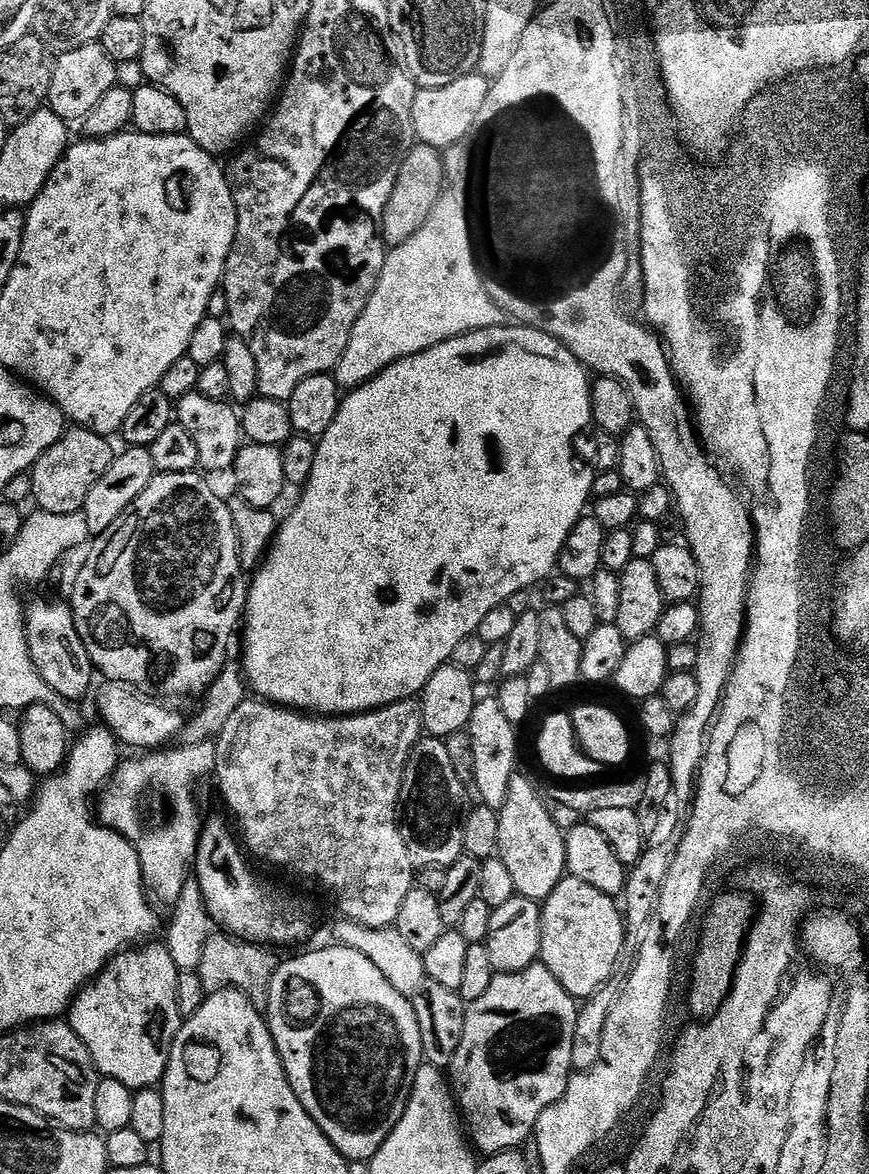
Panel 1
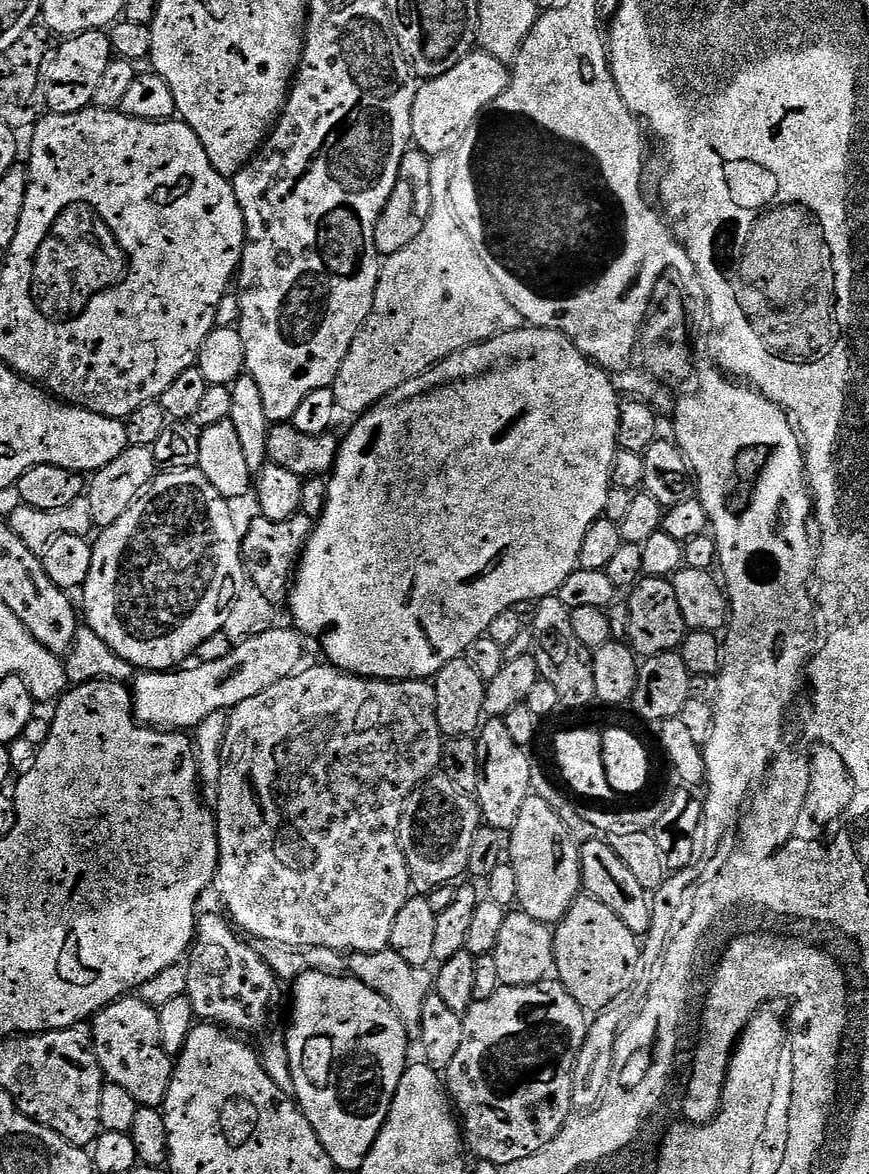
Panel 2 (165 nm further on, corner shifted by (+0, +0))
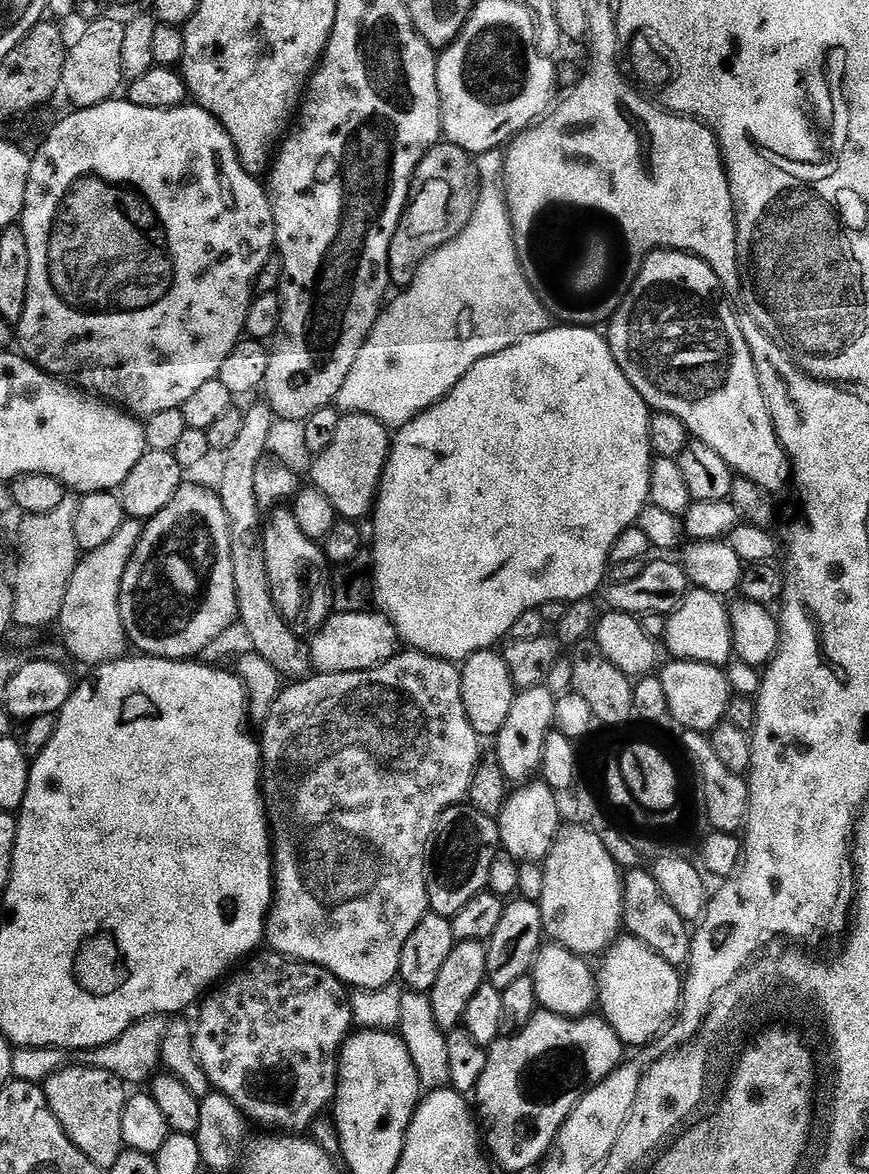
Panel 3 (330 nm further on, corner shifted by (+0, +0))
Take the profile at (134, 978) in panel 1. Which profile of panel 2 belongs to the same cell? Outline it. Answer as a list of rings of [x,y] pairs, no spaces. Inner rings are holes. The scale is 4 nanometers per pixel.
[[[129,994],[116,1000],[115,1003],[108,1005],[103,1011],[91,1017],[90,1035],[96,1049],[96,1057],[100,1062],[100,1068],[103,1070],[105,1077],[111,1083],[122,1086],[122,1090],[126,1090],[126,1094],[130,1094],[136,1099],[137,1105],[159,1109],[168,1094],[174,1067],[173,1057],[168,1056],[163,1048],[159,1011],[155,1007],[148,1005],[146,1001]]]

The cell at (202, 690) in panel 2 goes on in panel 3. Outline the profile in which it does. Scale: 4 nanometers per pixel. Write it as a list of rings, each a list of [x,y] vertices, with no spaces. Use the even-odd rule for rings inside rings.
[[[366,610],[354,612],[336,612],[311,633],[312,645],[306,652],[310,664],[317,673],[329,672],[365,672],[397,655],[398,637],[396,630],[381,615],[370,616]]]

